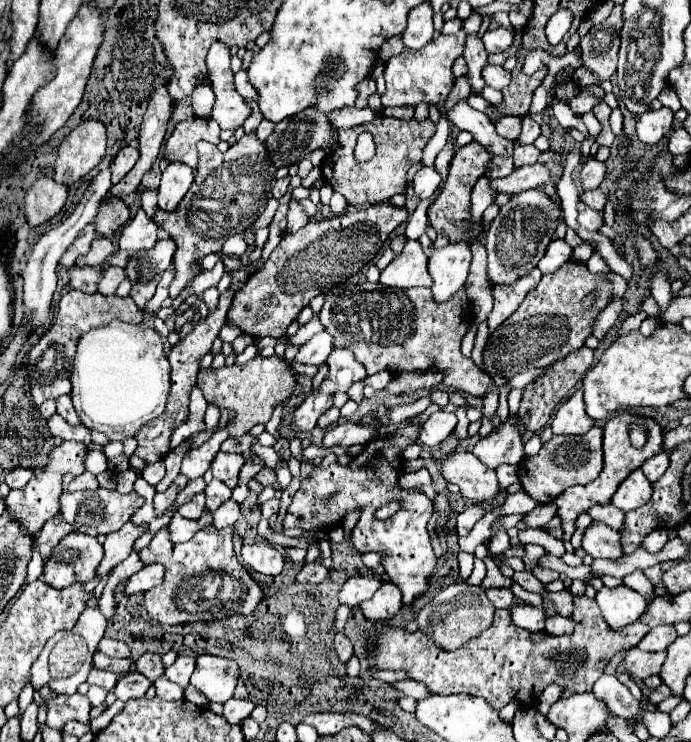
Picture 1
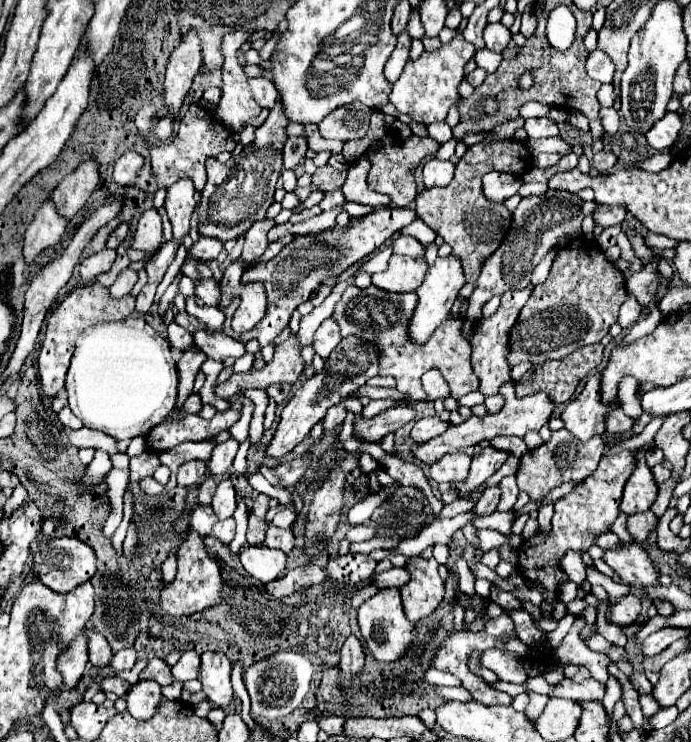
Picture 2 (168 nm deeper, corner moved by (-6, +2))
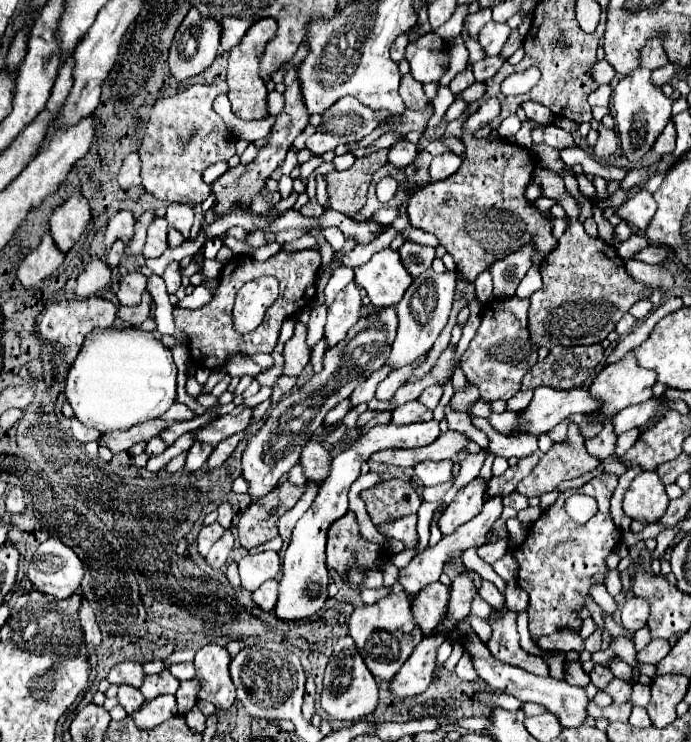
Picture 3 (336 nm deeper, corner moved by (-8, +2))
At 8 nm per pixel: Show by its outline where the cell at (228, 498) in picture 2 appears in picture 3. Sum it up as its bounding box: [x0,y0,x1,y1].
[218,501,234,529]

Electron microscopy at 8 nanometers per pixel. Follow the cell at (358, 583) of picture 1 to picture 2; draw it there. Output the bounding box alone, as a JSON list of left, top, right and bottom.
[372,567,408,587]

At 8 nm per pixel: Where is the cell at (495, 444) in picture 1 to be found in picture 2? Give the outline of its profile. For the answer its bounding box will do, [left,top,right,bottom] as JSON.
[456,447,508,499]

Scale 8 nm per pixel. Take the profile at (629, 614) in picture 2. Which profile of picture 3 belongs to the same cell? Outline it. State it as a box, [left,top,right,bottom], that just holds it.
[622,597,648,631]

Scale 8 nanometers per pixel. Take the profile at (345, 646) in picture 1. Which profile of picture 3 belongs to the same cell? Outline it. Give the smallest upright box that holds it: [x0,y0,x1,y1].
[320,635,378,721]

